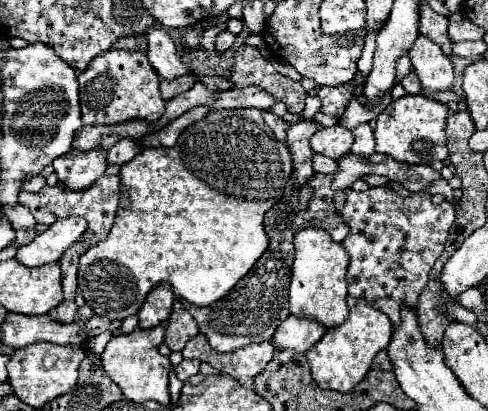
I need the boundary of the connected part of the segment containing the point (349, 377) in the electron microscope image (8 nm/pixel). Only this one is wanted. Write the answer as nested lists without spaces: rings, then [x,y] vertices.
[[[347,296],[349,318],[335,330],[327,330],[325,336],[305,354],[313,380],[323,390],[337,390],[337,392],[351,392],[369,372],[371,362],[377,352],[385,350],[391,342],[391,322],[387,314],[375,310],[361,298]]]

